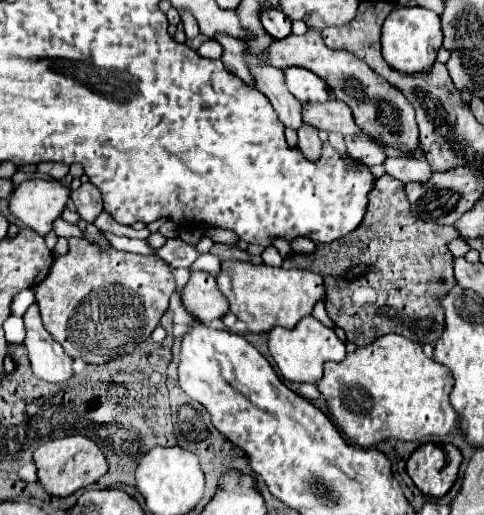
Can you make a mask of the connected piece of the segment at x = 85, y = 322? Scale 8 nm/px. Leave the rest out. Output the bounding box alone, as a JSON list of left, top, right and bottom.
[34,238,176,362]

